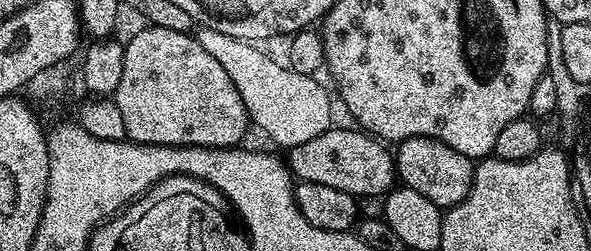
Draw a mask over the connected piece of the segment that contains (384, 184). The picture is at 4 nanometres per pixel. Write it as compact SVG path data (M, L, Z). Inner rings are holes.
M334 125L328 131L319 133L319 137L311 137L311 141L303 141L303 145L288 148L289 174L294 180L331 185L335 189L343 189L343 193L351 193L358 197L384 196L393 190L397 179L394 152L382 140L360 129L349 127Z

